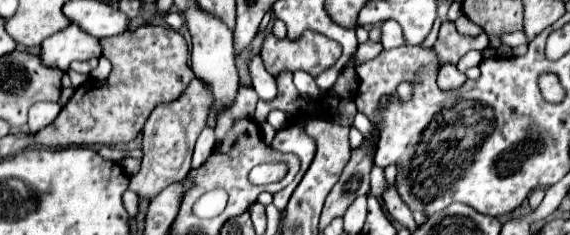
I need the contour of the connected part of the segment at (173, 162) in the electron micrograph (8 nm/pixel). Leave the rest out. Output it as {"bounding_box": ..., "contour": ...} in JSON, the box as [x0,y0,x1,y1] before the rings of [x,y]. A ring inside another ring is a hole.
{"bounding_box":[129,77,212,201],"contour":[[[194,77],[190,81],[190,85],[186,87],[186,93],[182,93],[182,97],[178,97],[178,101],[162,103],[152,111],[152,115],[148,117],[144,131],[142,131],[144,133],[142,167],[134,177],[130,177],[129,190],[138,193],[138,195],[144,195],[150,201],[164,187],[186,177],[186,173],[190,171],[194,143],[196,143],[200,131],[204,129],[210,105],[212,105],[210,87],[202,79]]]}

